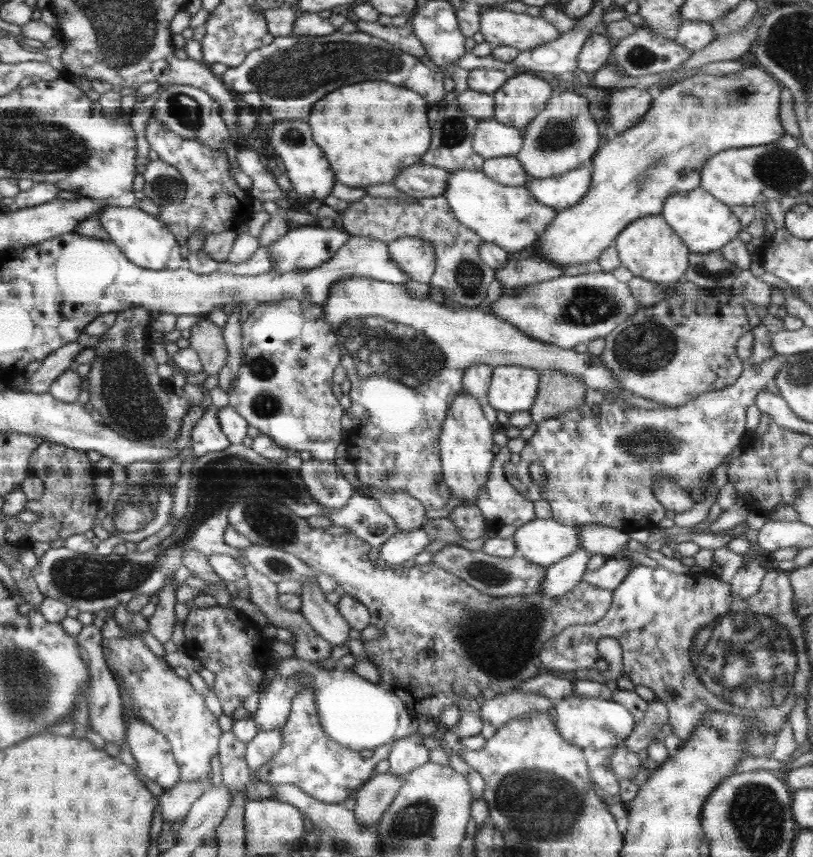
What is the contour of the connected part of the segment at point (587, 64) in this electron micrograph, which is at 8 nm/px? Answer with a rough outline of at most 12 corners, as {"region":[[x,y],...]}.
{"region":[[602,34],[588,36],[577,68],[589,75],[607,65],[614,42]]}

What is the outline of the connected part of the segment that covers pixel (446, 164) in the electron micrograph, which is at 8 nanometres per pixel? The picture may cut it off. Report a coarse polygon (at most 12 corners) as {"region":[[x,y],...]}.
{"region":[[455,103],[428,111],[421,162],[448,172],[481,169],[472,139],[479,119]]}

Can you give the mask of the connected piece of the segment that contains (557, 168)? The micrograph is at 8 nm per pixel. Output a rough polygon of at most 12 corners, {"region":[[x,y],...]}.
{"region":[[554,93],[522,130],[528,178],[560,175],[601,148],[588,98]]}

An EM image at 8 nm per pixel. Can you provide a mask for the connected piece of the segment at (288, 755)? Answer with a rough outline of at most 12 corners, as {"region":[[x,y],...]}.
{"region":[[304,683],[281,748],[257,771],[341,805],[371,780],[393,744],[367,760],[321,730]]}

